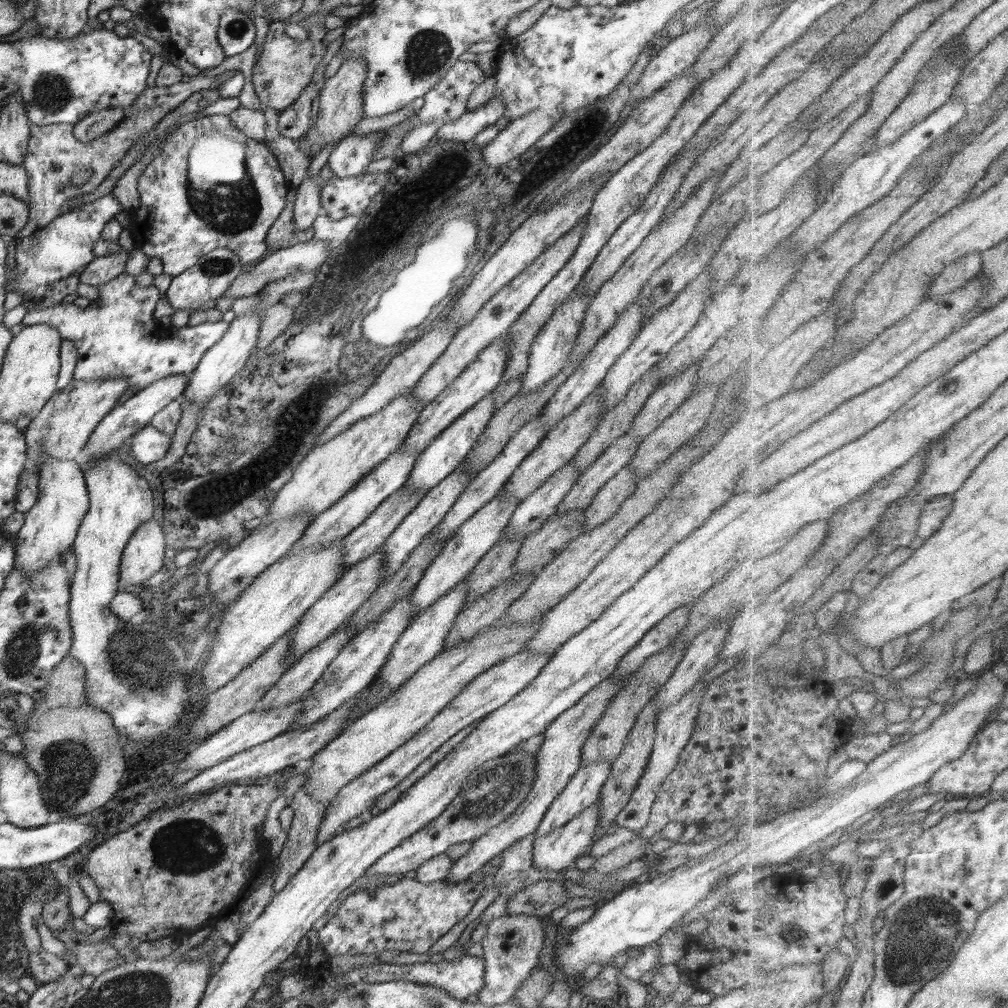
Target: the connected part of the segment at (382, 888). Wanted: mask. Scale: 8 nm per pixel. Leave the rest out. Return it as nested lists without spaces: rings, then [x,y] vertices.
[[[404,877],[393,884],[380,883],[372,892],[356,889],[317,931],[318,940],[329,959],[343,954],[378,955],[383,950],[428,953],[441,936],[470,914],[484,888],[485,882],[480,877],[462,881],[454,887],[448,887],[445,881],[424,884]]]

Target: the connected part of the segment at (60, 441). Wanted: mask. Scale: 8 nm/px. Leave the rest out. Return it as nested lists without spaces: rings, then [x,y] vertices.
[[[123,376],[108,380],[72,379],[68,386],[54,392],[50,400],[32,415],[28,430],[23,433],[27,444],[27,457],[17,486],[16,512],[28,512],[38,500],[38,473],[43,462],[43,452],[54,458],[80,460],[89,436],[95,431],[96,425],[114,408],[127,386],[128,379]]]

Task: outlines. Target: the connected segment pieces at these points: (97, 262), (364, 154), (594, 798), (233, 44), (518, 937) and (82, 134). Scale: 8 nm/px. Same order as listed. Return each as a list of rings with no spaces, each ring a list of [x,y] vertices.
[[[123,248],[120,249],[110,256],[94,258],[80,276],[80,283],[99,287],[122,275],[125,272],[129,252]]]
[[[385,129],[368,134],[350,134],[338,141],[327,162],[333,174],[344,178],[364,173],[372,164],[375,148],[389,135],[388,131]]]
[[[602,761],[590,766],[581,766],[548,807],[535,837],[556,831],[574,817],[584,813],[589,806],[597,804],[601,788],[609,777],[612,763],[613,761]]]
[[[239,8],[222,9],[217,27],[217,41],[227,57],[240,54],[254,44],[254,23]]]
[[[506,914],[489,922],[487,926],[488,931],[479,942],[484,951],[485,973],[484,986],[477,993],[478,1001],[490,1006],[510,1003],[519,984],[539,966],[538,954],[544,944],[545,932],[540,916],[536,915]]]
[[[123,106],[92,112],[73,126],[74,136],[80,142],[90,142],[112,130],[123,119],[126,112],[127,109]]]

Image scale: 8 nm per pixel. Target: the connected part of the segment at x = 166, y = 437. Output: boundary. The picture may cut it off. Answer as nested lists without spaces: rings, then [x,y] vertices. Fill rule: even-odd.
[[[151,424],[130,438],[132,456],[141,466],[160,460],[171,445],[174,434],[162,434]]]

